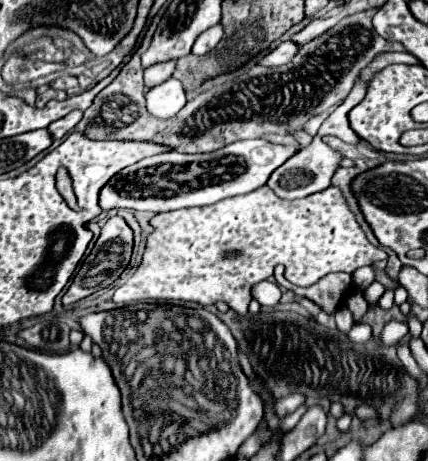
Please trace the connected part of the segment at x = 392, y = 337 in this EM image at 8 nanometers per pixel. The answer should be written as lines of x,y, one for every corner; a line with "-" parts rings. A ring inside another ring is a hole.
389,321
383,331
381,331
381,347
391,347
391,345
397,345
405,335
409,333
407,325
405,323
399,323
399,321

